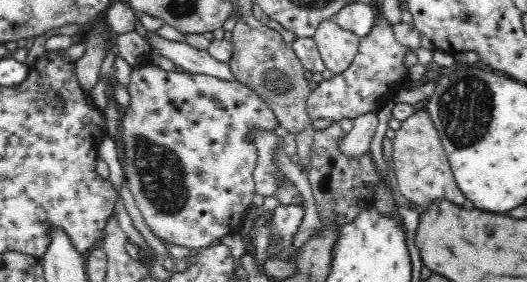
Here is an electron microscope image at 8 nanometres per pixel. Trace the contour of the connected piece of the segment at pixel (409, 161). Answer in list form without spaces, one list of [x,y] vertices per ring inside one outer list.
[[[425,109],[415,111],[408,119],[401,121],[401,126],[390,133],[390,136],[394,162],[392,172],[397,178],[398,191],[402,196],[425,208],[437,199],[448,199],[456,205],[472,207],[472,203],[468,203],[468,199],[462,195],[454,181],[440,134],[436,131],[436,126]]]

